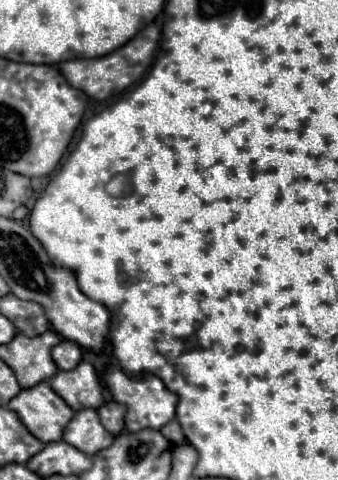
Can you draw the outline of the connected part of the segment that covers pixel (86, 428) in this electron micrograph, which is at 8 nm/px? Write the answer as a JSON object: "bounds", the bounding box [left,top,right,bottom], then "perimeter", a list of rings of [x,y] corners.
{"bounds":[64,408,114,456],"perimeter":[[[92,408],[78,410],[64,428],[64,442],[76,446],[80,452],[92,456],[114,442],[114,436],[100,424],[98,412]]]}

